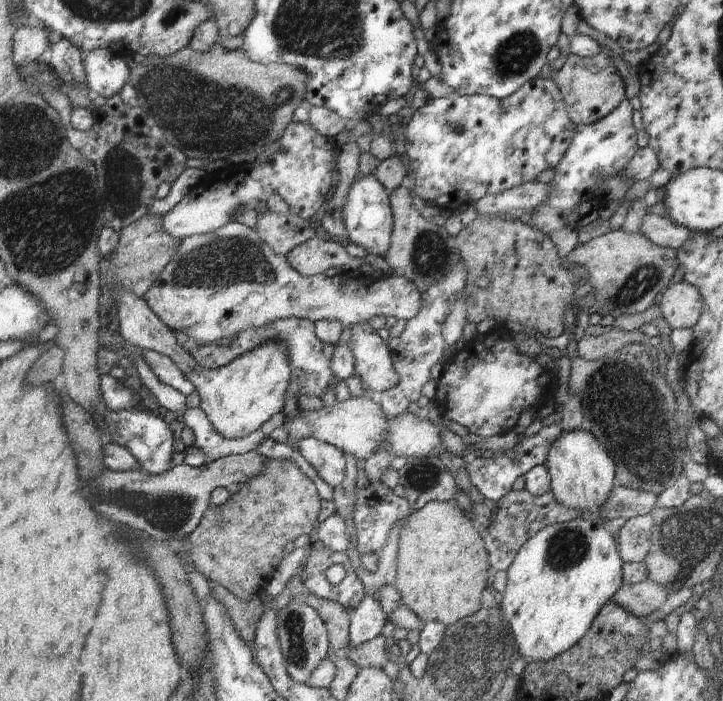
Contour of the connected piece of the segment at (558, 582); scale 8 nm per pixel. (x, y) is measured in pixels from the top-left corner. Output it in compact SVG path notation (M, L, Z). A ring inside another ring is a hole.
M572 521L550 525L530 537L518 549L506 571L507 584L499 594L501 611L515 638L518 652L526 662L552 660L572 648L586 634L598 611L623 585L623 560L607 522Z

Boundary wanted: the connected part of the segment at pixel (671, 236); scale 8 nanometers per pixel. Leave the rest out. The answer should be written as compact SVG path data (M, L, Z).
M647 214L643 216L638 233L651 243L677 250L696 232L670 222L666 216Z

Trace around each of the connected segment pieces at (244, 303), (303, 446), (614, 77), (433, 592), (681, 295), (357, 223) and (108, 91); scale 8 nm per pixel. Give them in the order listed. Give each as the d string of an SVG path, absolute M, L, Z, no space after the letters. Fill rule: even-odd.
M237 221L227 222L224 226L216 229L214 232L209 232L203 235L192 235L181 240L179 246L179 251L175 254L175 257L164 267L164 270L160 273L160 276L152 283L152 286L146 291L143 299L148 303L150 310L160 318L160 320L174 331L182 331L184 335L188 335L191 339L194 339L199 345L207 345L214 343L221 343L222 341L227 341L231 339L237 332L249 329L258 328L262 325L268 324L269 322L274 322L280 319L289 319L292 317L298 317L301 319L311 320L313 323L316 321L325 320L337 320L342 323L343 326L353 327L355 324L368 323L374 317L385 318L388 316L394 316L397 320L410 320L418 314L419 308L421 307L421 293L418 288L416 288L414 283L411 283L406 277L386 277L384 280L376 278L376 282L368 282L368 278L358 278L349 272L334 275L333 277L328 277L325 273L320 273L319 275L304 276L300 274L297 270L294 270L287 258L282 255L276 254L259 236L255 229L247 227L245 224L238 223Z
M314 437L300 439L293 445L332 488L342 484L346 456L343 451Z
M605 52L593 57L570 54L553 81L558 85L566 112L575 125L591 125L608 116L625 99L624 81Z
M430 501L421 509L412 511L399 528L397 543L397 575L393 586L400 593L401 602L419 616L424 625L438 621L447 627L478 612L482 591L493 571L480 533L456 501Z
M684 280L666 288L659 304L662 316L672 330L692 328L698 322L702 307L700 291Z
M362 175L351 184L344 210L341 211L350 242L362 246L367 254L378 254L384 259L391 245L393 231L393 212L389 204L388 190L378 182L375 175Z
M106 47L83 52L83 54L87 86L92 93L104 98L118 95L131 78L126 59L116 56Z

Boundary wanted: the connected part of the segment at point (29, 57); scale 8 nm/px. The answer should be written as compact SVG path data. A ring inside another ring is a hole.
M46 26L20 27L13 36L13 61L16 67L22 67L47 54L53 34Z

